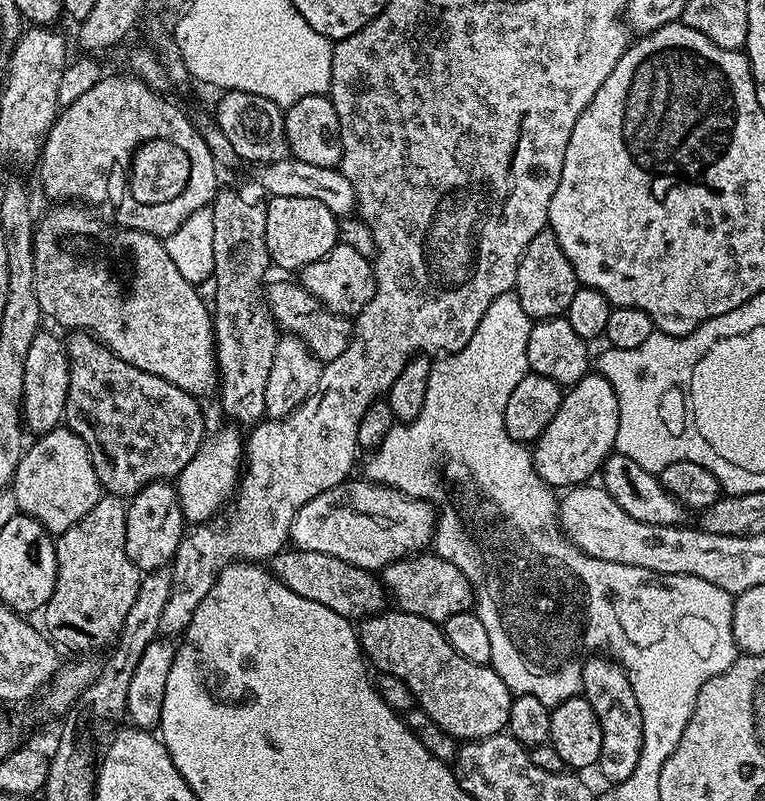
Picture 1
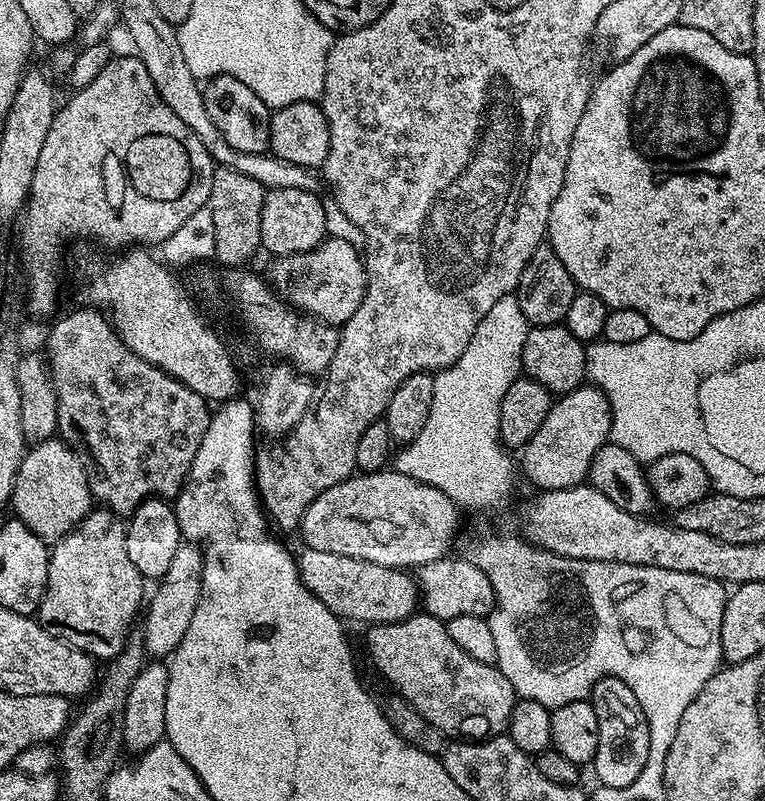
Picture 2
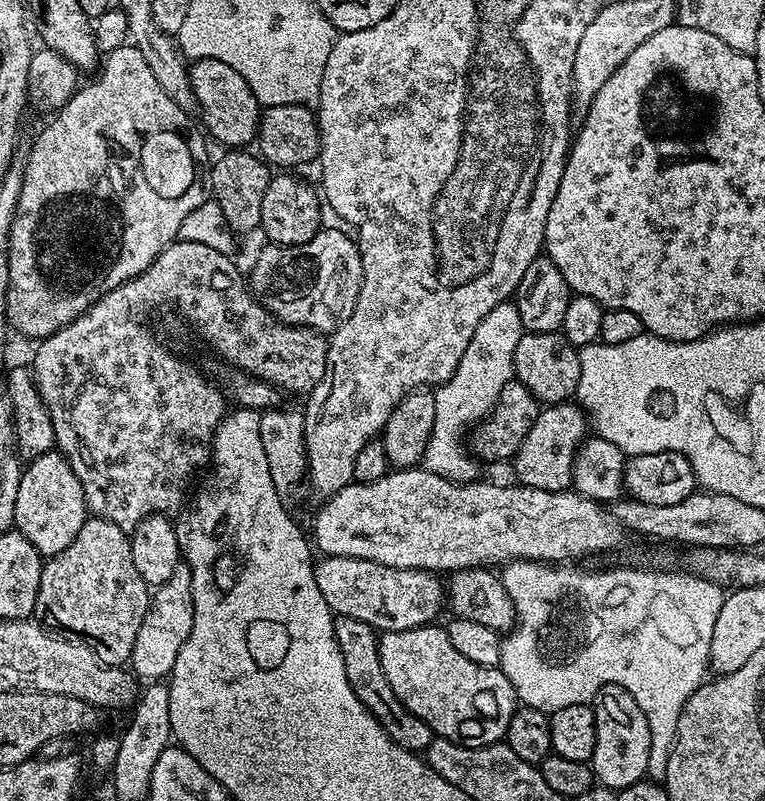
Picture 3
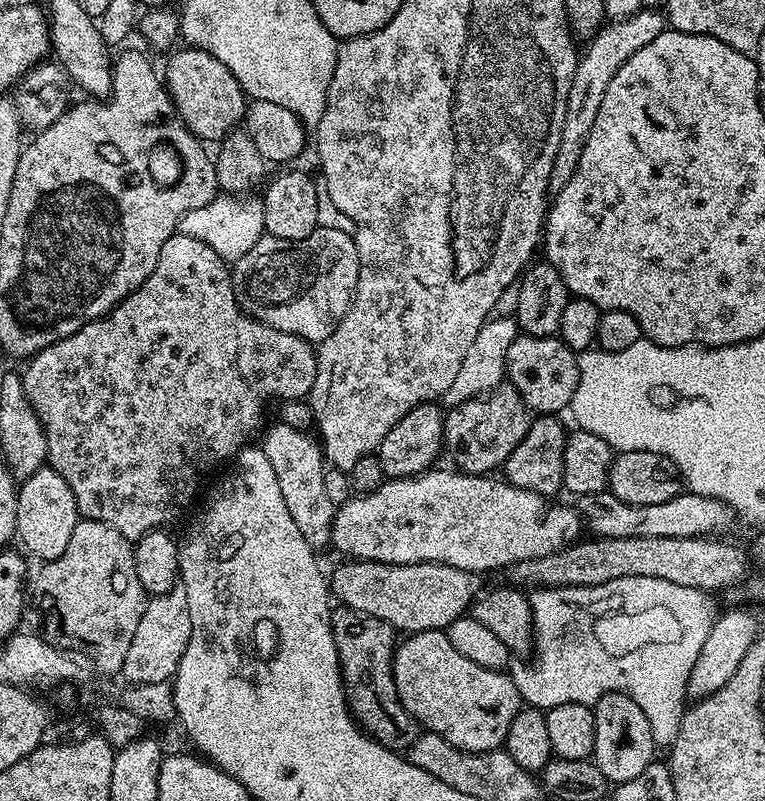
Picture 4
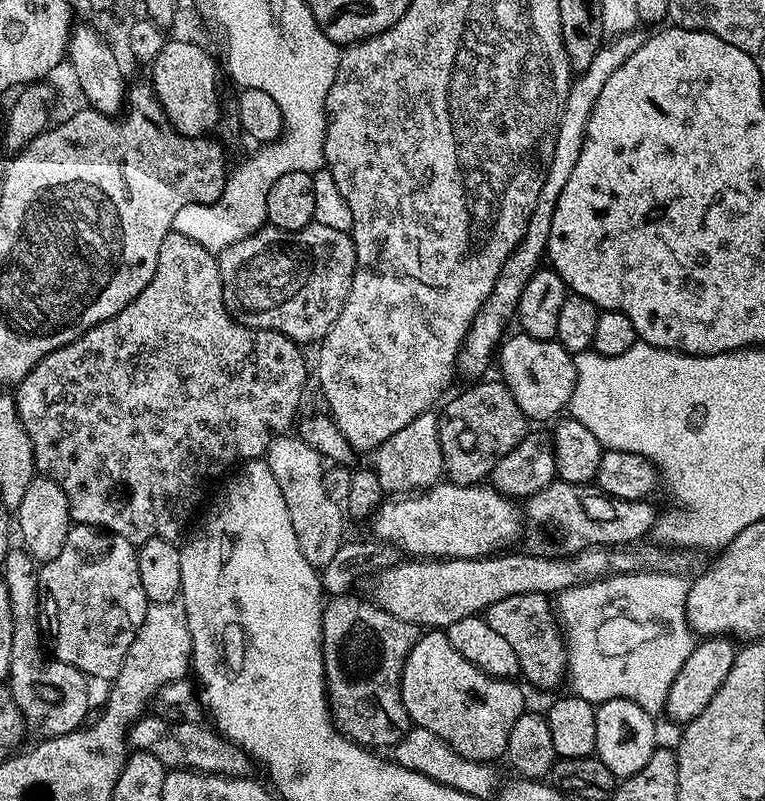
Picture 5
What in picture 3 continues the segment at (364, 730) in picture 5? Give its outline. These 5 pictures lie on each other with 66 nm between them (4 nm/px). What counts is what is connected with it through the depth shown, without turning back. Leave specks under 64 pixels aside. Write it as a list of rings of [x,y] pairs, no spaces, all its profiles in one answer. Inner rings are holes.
[[[336,616],[336,637],[338,646],[342,650],[342,662],[346,662],[346,678],[358,694],[358,702],[370,710],[372,717],[386,730],[388,737],[395,744],[402,746],[408,752],[423,753],[434,739],[434,733],[422,718],[410,714],[406,706],[402,706],[400,699],[390,690],[390,682],[386,682],[386,674],[382,674],[380,661],[380,641],[376,629],[366,622],[358,622],[358,618]]]

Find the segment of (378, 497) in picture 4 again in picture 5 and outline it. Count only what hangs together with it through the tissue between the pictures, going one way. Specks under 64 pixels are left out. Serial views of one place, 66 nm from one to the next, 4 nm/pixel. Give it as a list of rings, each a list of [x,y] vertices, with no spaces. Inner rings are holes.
[[[437,482],[415,494],[385,499],[372,513],[370,523],[379,543],[391,544],[412,558],[478,560],[515,545],[512,543],[522,536],[521,509],[483,483]]]

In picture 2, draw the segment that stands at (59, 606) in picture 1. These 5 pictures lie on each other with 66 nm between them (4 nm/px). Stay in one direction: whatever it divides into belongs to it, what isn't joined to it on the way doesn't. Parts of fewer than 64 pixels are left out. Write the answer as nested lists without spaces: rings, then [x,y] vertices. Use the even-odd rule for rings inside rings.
[[[100,506],[77,528],[55,541],[50,548],[48,585],[38,609],[38,619],[50,635],[57,636],[75,648],[81,648],[83,652],[87,652],[100,662],[112,660],[123,649],[129,633],[133,631],[132,623],[135,620],[137,623],[146,600],[144,575],[135,568],[134,562],[130,562],[130,554],[126,554],[127,533],[125,521],[116,513]]]

